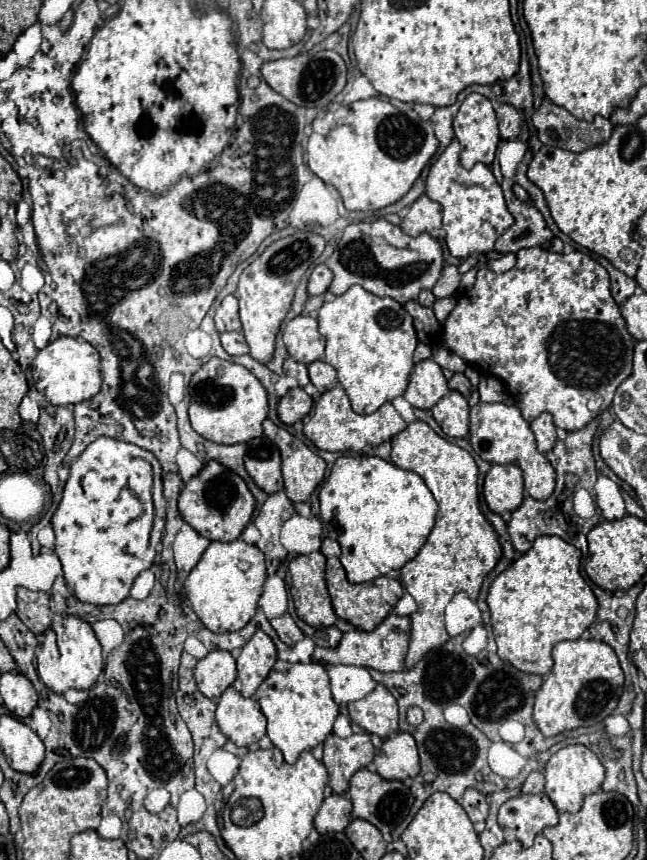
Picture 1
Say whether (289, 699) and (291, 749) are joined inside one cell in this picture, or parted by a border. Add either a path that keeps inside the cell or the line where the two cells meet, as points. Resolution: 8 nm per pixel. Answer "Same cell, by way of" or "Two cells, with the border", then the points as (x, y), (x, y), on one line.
Same cell, by way of (290, 724)

